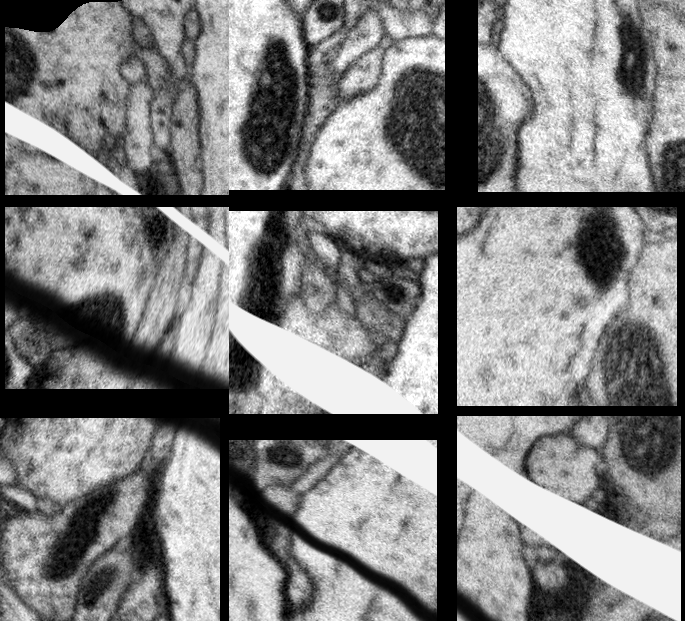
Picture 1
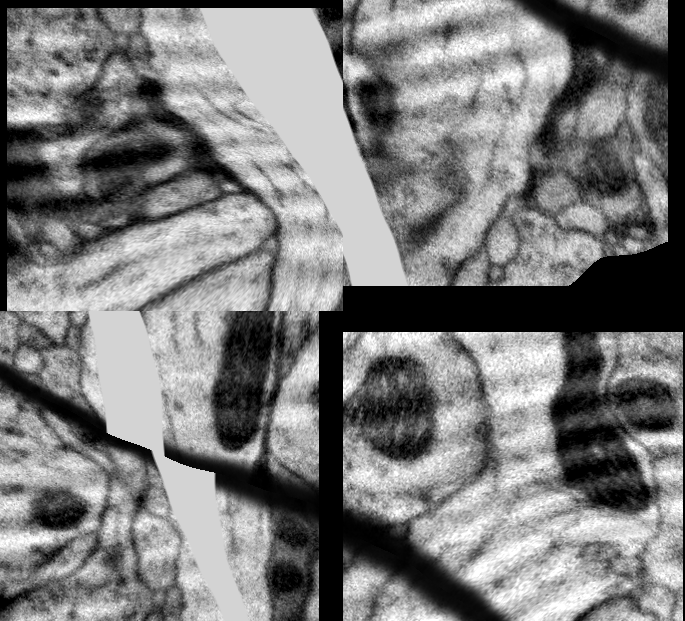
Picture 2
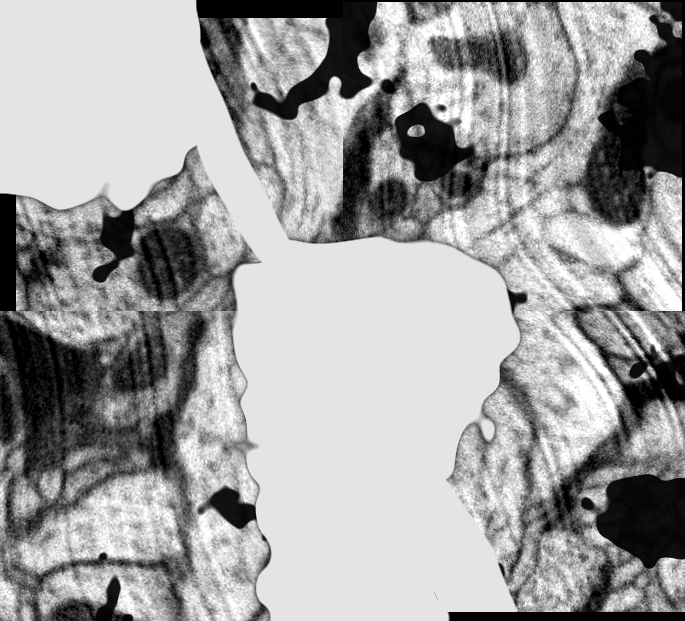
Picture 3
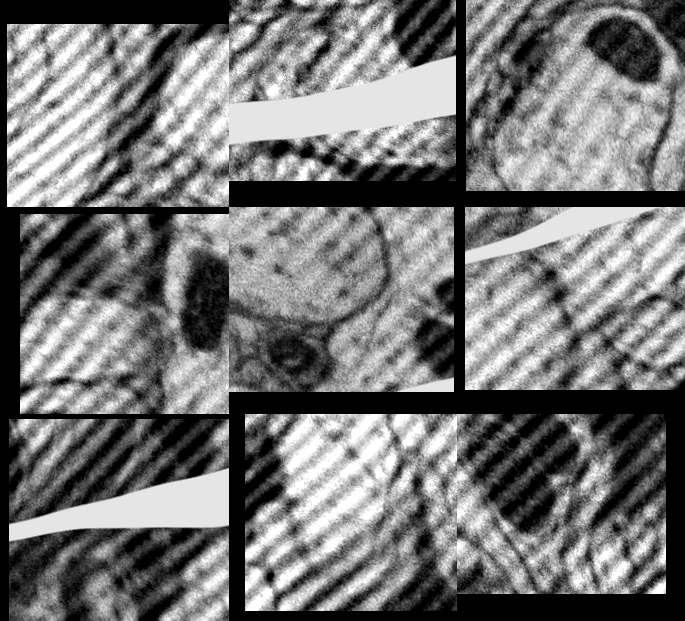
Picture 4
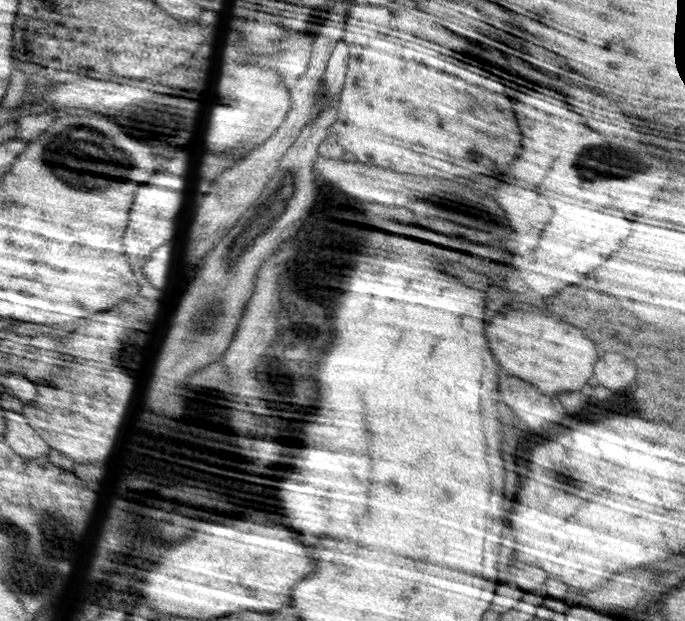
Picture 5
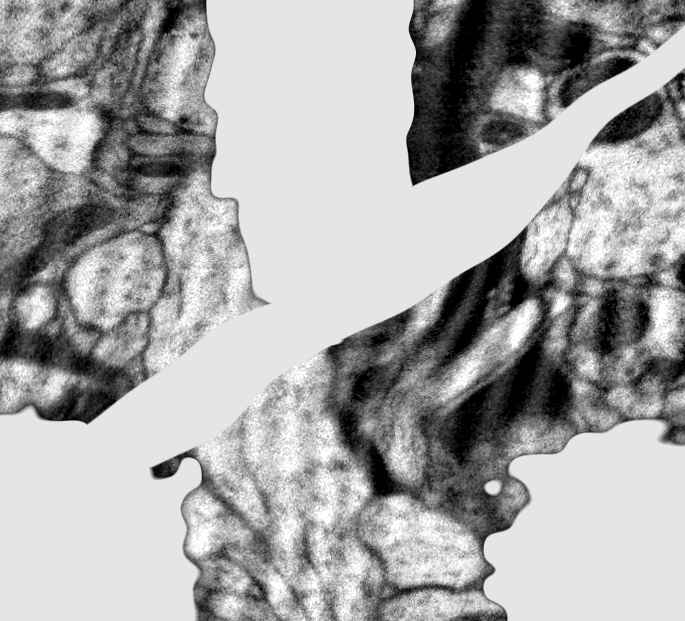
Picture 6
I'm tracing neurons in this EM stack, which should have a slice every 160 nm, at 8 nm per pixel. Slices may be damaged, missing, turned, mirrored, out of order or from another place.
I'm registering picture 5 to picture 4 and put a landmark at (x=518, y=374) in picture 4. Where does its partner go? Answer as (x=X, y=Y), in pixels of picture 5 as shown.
(x=424, y=407)

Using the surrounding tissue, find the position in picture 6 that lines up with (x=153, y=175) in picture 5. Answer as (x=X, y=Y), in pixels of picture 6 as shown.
(x=545, y=97)

